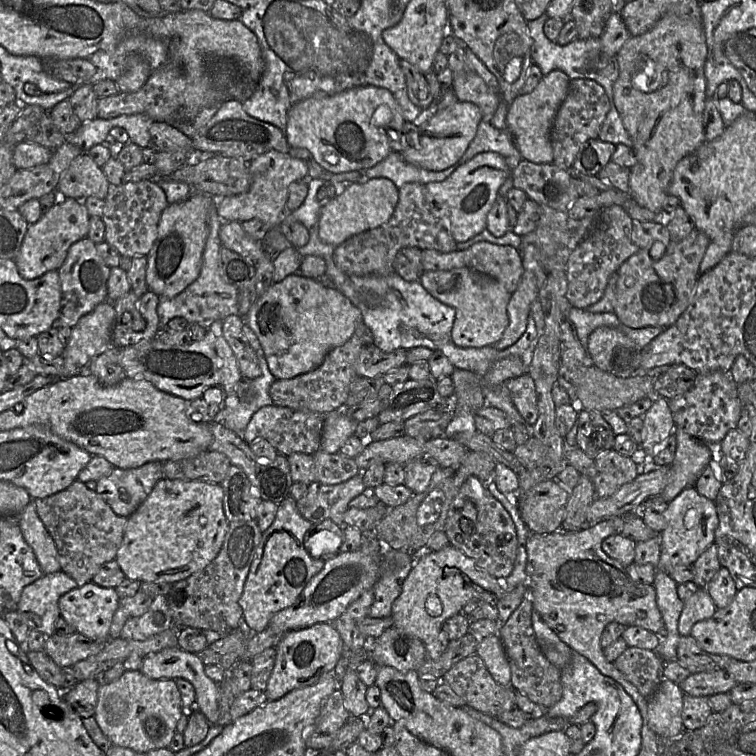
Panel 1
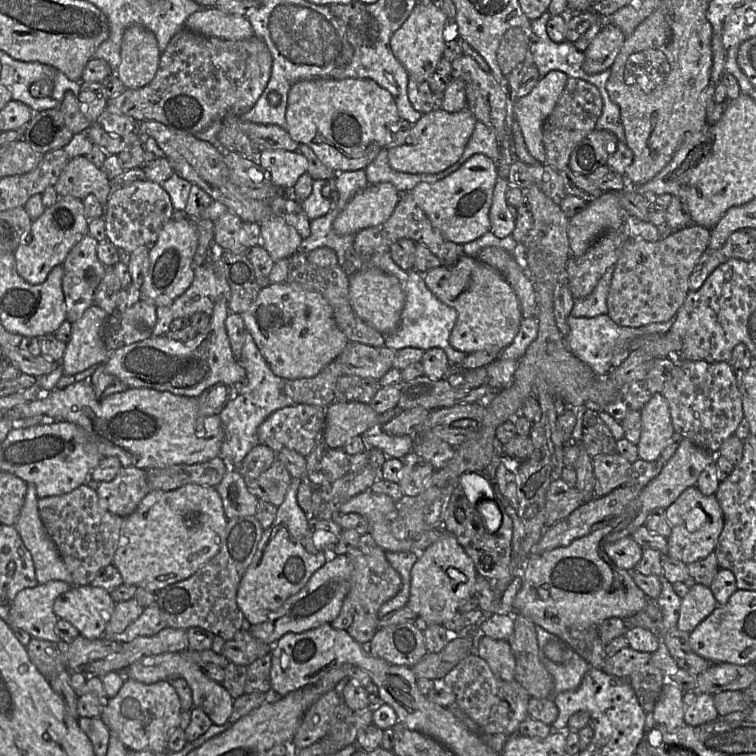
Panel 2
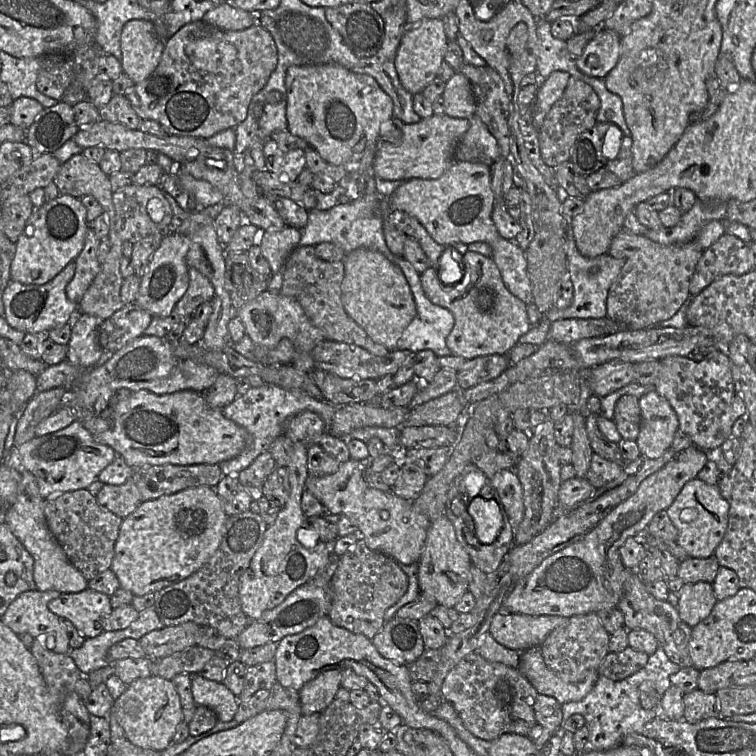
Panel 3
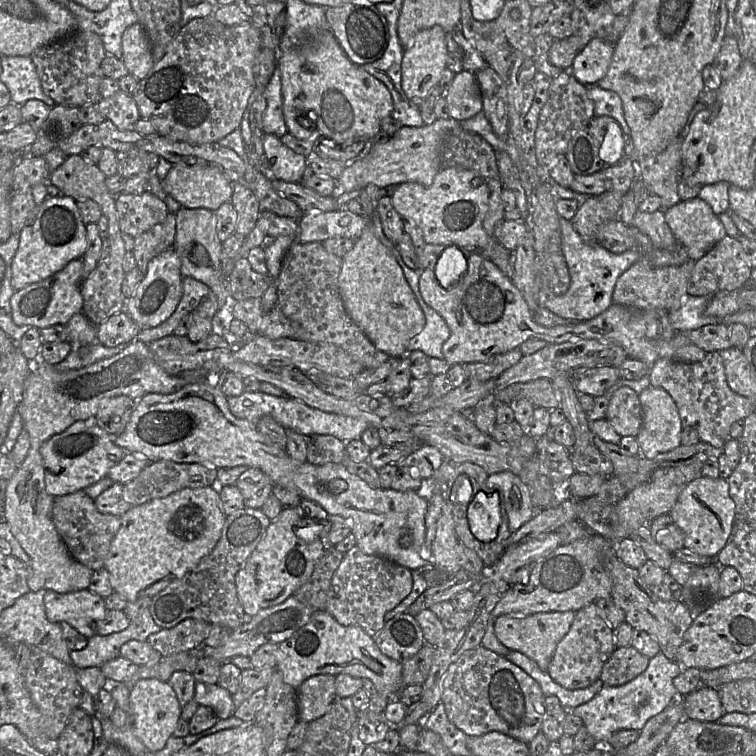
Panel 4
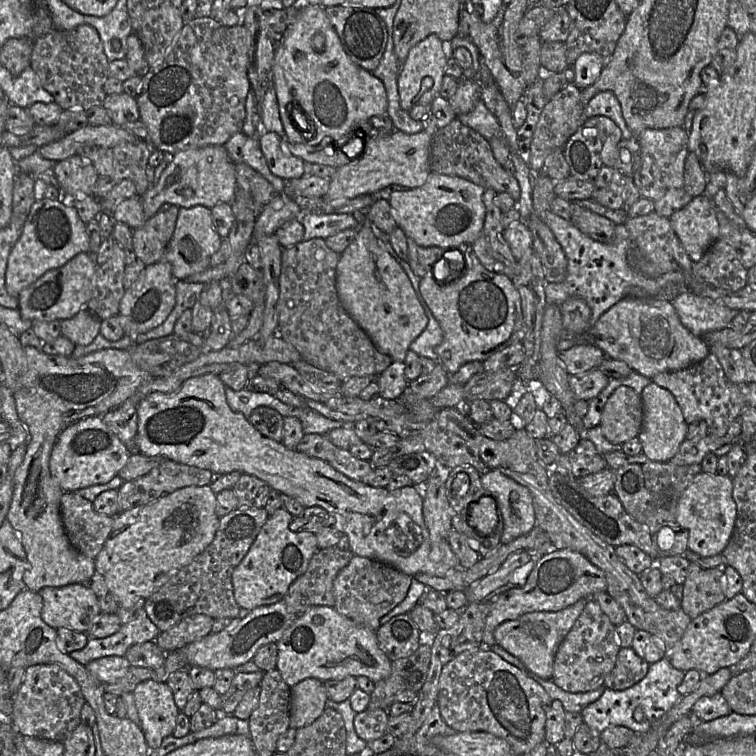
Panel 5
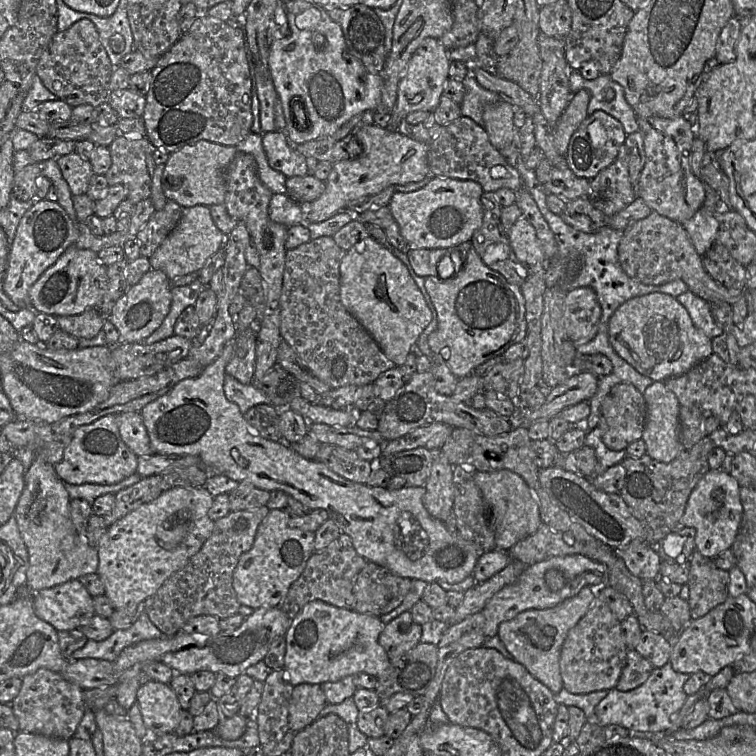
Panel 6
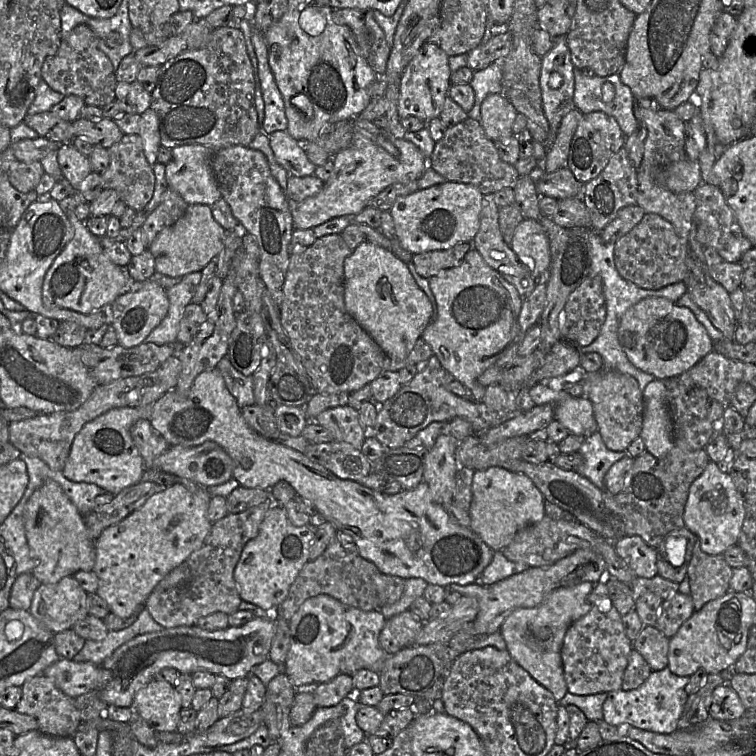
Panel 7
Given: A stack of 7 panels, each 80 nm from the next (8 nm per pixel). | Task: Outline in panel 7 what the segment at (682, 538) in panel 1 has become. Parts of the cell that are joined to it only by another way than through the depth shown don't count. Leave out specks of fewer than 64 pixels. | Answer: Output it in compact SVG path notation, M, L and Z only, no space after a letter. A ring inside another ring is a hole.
M710 461L690 486L683 513L684 527L696 535L704 553L723 555L729 547L737 545L745 514L745 500L733 479L721 472L716 462Z

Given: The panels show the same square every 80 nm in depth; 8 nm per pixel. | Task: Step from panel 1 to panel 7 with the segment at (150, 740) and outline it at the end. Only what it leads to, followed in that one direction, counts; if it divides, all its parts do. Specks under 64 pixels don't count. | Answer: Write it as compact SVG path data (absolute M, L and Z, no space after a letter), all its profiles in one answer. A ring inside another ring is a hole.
M153 680L136 693L133 709L156 732L174 732L180 720L181 697L173 685Z

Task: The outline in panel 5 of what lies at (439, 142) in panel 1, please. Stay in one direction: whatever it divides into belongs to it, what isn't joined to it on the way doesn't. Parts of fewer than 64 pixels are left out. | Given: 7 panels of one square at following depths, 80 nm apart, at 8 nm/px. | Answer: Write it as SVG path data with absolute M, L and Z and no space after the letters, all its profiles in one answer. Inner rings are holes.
M424 129L415 134L393 131L389 134L369 135L364 141L363 153L344 166L336 168L330 179L328 192L323 199L332 207L338 207L359 195L372 195L390 185L405 188L422 186L431 173L430 144L433 135Z

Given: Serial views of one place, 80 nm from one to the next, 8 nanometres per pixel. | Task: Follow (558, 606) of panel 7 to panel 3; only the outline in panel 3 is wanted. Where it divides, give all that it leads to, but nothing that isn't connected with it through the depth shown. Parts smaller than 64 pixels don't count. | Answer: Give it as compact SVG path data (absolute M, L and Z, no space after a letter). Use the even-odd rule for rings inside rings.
M500 611L493 617L488 632L501 645L523 652L540 647L547 636L566 624L568 619L554 615L530 616Z

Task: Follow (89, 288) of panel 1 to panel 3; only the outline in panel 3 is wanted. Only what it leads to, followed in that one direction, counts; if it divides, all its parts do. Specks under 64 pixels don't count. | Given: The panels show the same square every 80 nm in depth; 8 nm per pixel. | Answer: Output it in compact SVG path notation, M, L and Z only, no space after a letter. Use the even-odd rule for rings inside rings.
M89 226L85 235L84 247L74 260L75 274L66 286L67 298L74 303L80 303L84 293L100 271L101 264L97 259L100 242L101 240Z

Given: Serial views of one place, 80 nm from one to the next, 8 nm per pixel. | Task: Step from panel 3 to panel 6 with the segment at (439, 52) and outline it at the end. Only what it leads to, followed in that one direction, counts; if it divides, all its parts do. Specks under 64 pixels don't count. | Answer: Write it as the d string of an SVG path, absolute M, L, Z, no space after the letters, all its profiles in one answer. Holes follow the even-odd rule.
M425 38L411 56L403 73L397 90L397 100L391 112L391 119L385 127L391 132L399 132L402 119L415 111L423 110L433 112L438 106L443 93L444 84L449 78L449 50L437 38Z

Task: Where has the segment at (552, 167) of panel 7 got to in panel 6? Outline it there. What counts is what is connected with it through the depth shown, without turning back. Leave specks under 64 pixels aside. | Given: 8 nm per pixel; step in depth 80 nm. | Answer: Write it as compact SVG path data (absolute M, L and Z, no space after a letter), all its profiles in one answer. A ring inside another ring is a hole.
M583 89L570 100L555 127L554 144L558 153L566 156L571 136L586 119L587 107L590 101L589 91Z

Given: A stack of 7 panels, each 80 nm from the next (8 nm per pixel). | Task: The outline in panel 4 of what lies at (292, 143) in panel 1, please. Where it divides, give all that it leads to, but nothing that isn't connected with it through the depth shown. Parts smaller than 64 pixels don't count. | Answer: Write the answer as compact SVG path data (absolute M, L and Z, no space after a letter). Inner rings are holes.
M330 27L329 31L320 34L315 41L279 55L277 64L281 74L282 111L288 133L299 140L312 140L316 136L318 145L321 141L331 140L339 147L351 147L349 151L355 154L354 159L362 156L365 149L361 142L375 137L381 130L380 121L393 111L387 87L350 61ZM304 116L313 120L312 127L306 128L301 124L300 120Z

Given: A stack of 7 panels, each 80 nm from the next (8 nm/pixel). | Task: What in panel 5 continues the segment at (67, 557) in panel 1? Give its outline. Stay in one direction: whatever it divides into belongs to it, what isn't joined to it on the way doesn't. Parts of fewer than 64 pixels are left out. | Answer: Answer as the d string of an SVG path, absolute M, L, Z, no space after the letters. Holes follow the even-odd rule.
M76 492L63 493L60 513L70 544L95 560L111 533L114 517L96 512L93 502Z

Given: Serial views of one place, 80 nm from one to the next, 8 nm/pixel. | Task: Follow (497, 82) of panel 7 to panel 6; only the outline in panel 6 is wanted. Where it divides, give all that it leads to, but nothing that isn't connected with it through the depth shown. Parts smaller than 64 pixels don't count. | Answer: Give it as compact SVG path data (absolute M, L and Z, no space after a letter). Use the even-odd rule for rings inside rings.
M471 74L460 81L465 87L465 95L460 104L461 116L468 117L483 126L483 113L486 105L497 102L501 97L483 88Z

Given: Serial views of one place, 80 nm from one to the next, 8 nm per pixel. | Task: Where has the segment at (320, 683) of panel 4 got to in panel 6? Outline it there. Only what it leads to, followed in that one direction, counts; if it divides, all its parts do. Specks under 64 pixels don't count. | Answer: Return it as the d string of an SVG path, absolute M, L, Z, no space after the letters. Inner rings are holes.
M303 683L293 687L289 701L289 730L298 732L319 718L319 713L327 704L325 694L319 684Z

